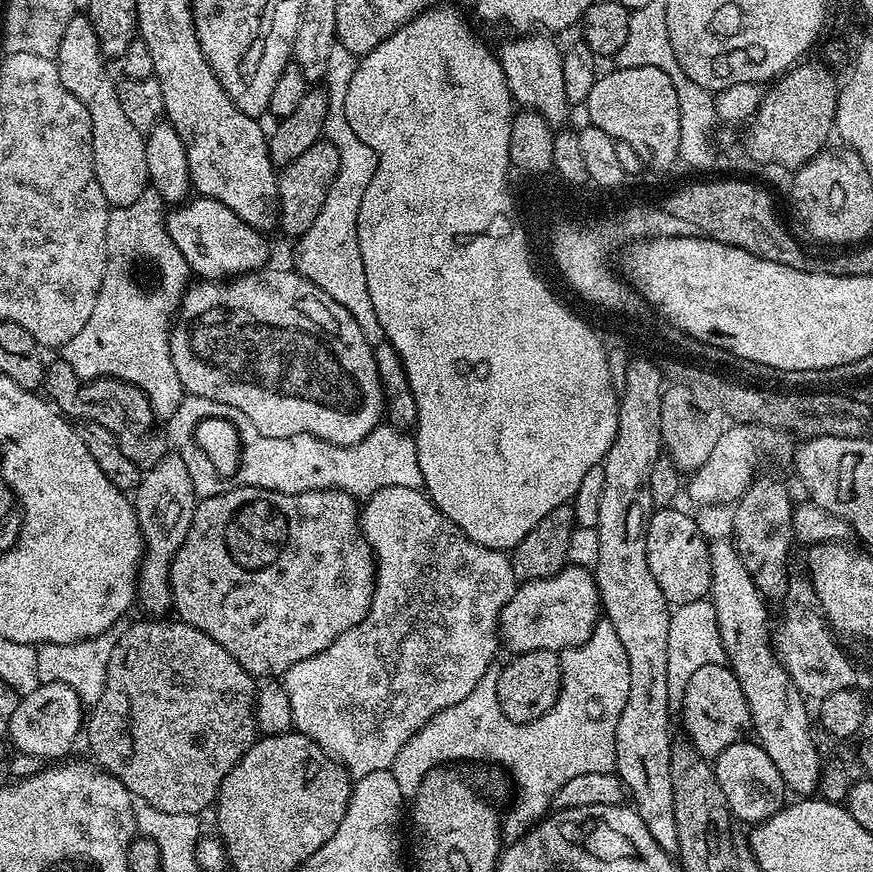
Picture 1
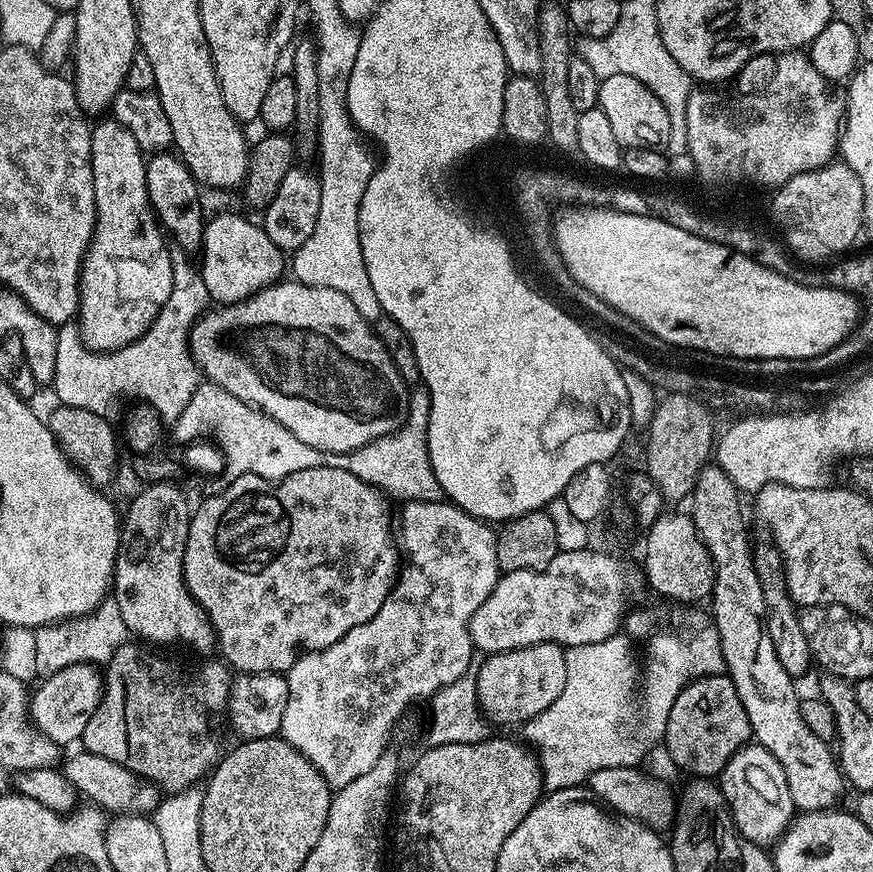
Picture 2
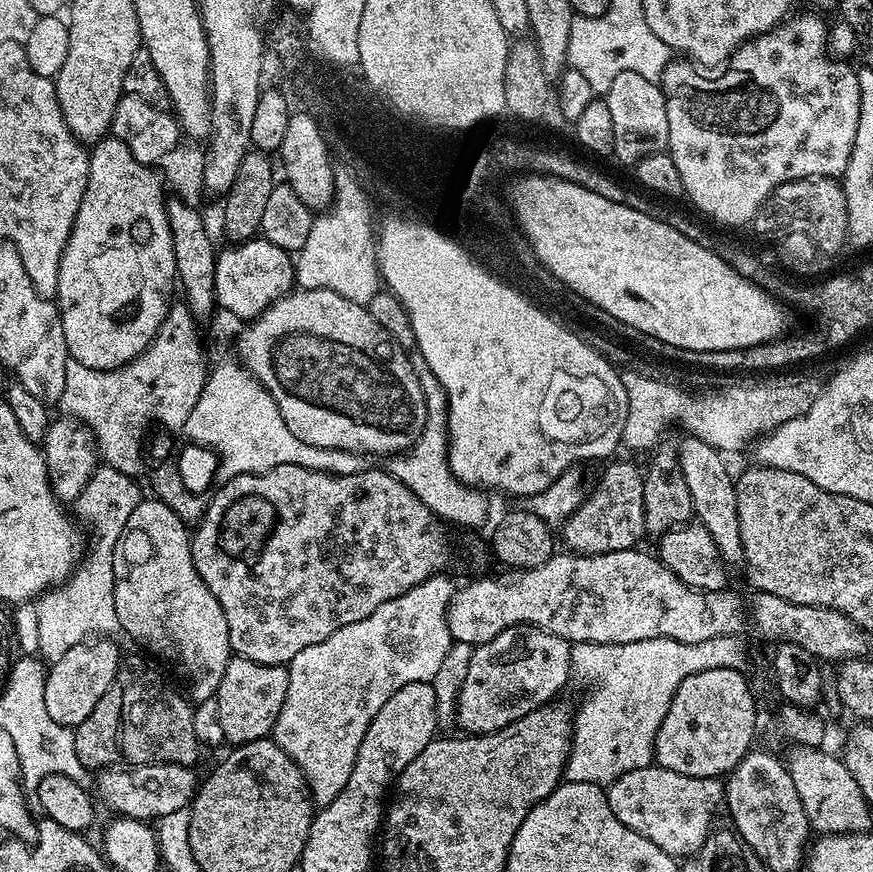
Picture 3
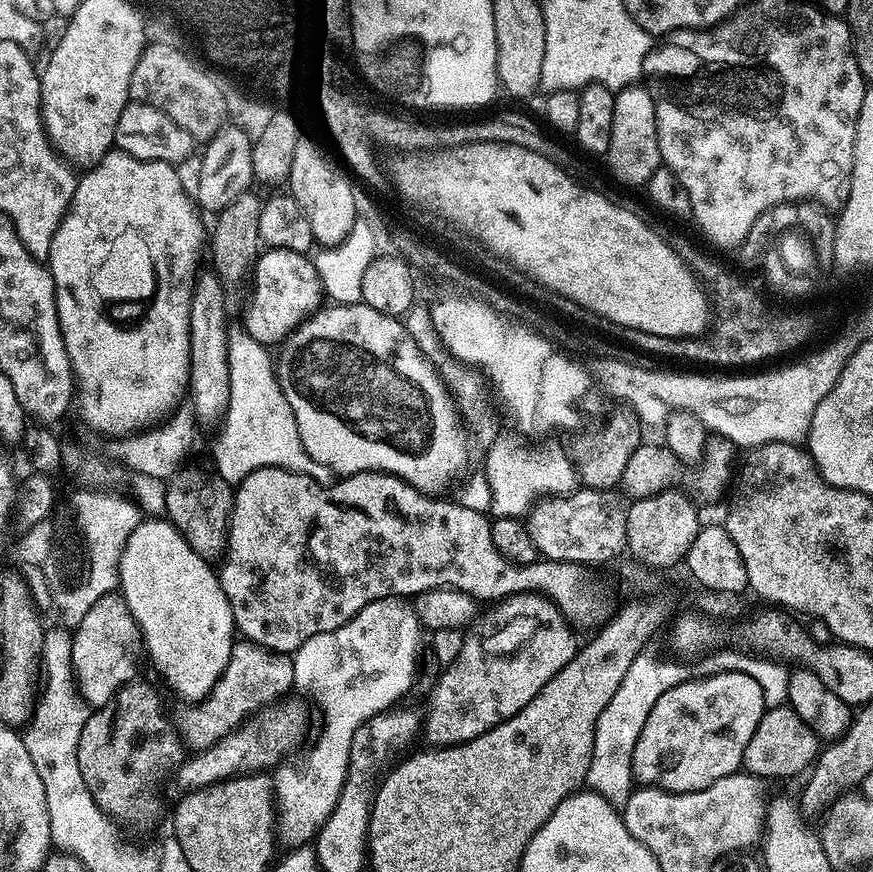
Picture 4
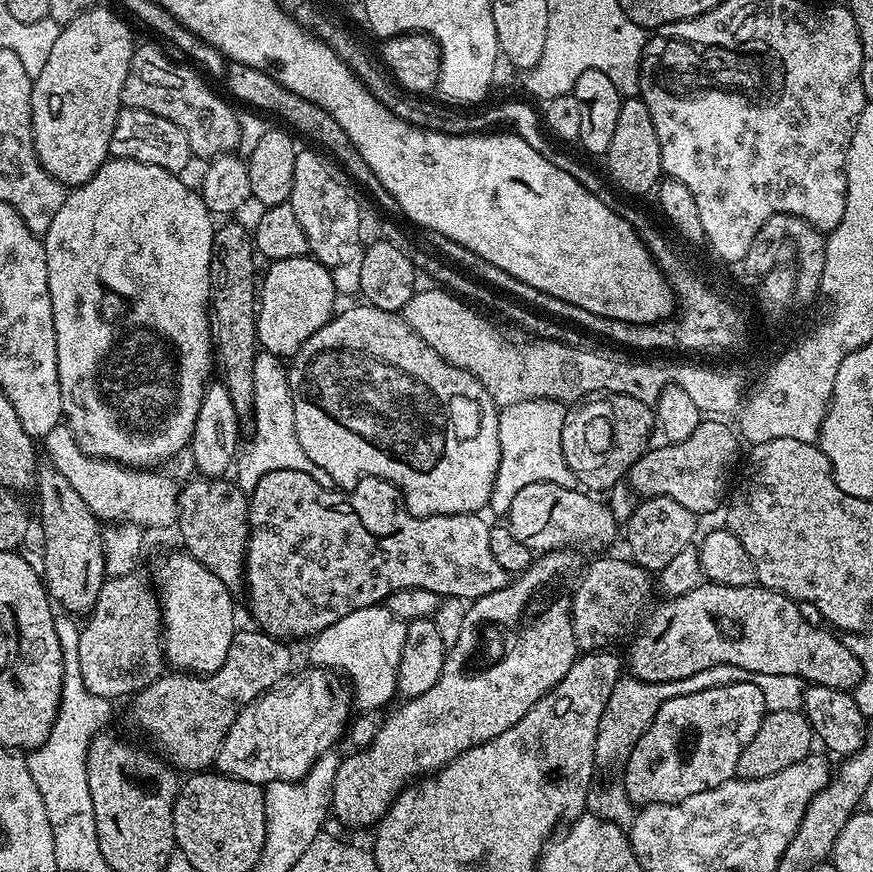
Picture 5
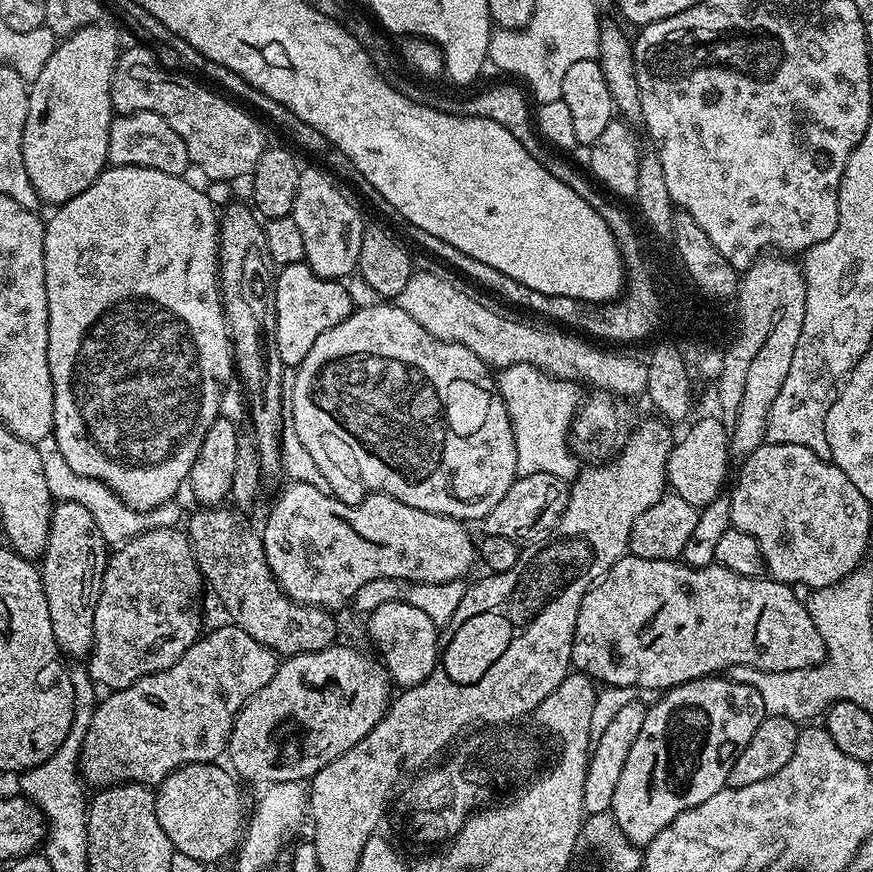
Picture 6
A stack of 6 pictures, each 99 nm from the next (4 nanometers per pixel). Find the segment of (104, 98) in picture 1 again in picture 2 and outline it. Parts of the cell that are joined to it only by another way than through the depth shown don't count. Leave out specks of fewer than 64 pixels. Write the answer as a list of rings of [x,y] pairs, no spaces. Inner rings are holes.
[[[111,118],[104,119],[99,121],[100,125],[97,123],[93,127],[90,142],[96,229],[80,268],[78,327],[88,347],[98,352],[113,352],[139,338],[152,325],[160,308],[170,298],[172,254],[162,225],[152,211],[152,203],[146,190],[146,153],[140,149],[138,142],[134,142],[126,126]]]

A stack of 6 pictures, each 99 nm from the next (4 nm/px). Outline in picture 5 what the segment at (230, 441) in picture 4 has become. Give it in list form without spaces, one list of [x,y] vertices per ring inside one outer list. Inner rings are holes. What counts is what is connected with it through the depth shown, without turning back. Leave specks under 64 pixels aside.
[[[261,351],[254,362],[254,398],[251,427],[256,427],[256,448],[245,443],[234,457],[235,484],[246,494],[251,494],[258,479],[258,473],[273,472],[274,470],[302,470],[302,474],[310,474],[314,482],[323,488],[332,488],[330,474],[322,470],[322,466],[314,466],[302,450],[298,442],[298,434],[294,426],[294,402],[288,385],[288,370],[285,361],[278,356],[271,356]]]

